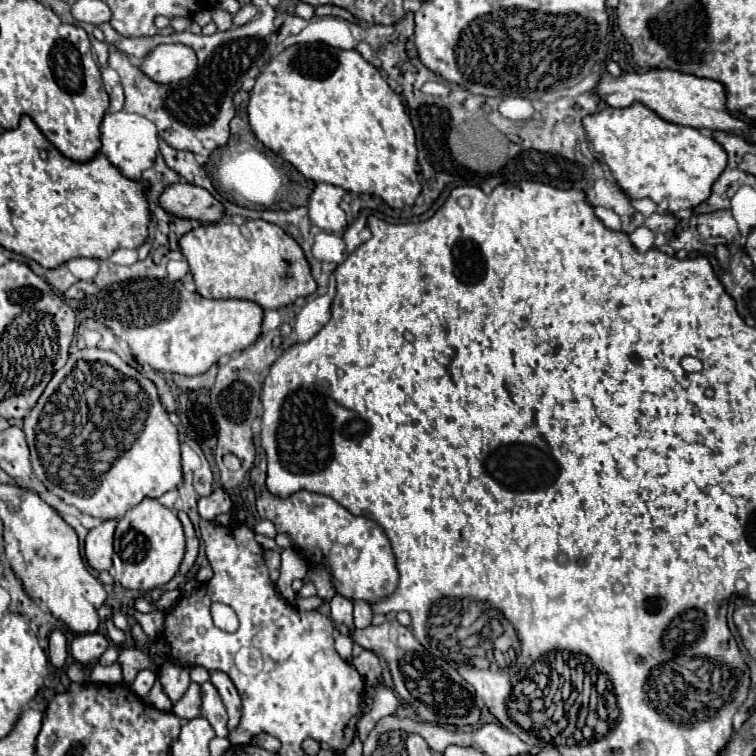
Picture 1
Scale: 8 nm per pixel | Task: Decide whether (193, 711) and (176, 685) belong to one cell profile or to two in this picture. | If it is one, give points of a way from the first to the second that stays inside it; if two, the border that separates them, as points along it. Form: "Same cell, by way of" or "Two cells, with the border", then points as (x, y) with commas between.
Two cells, with the border (173, 704), (176, 704), (184, 696), (184, 693), (186, 693), (186, 691), (188, 690), (188, 687), (190, 686), (191, 682)

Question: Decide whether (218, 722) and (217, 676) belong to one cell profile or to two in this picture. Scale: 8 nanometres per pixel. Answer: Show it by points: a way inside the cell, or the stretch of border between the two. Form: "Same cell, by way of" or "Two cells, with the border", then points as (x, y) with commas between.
Two cells, with the border (210, 680), (214, 687), (218, 689), (218, 693), (226, 706), (229, 730)

